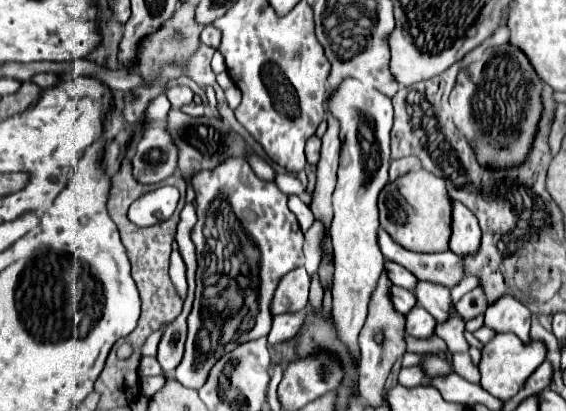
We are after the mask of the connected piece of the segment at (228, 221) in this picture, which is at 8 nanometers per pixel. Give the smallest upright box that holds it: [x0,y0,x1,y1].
[175,159,305,389]

